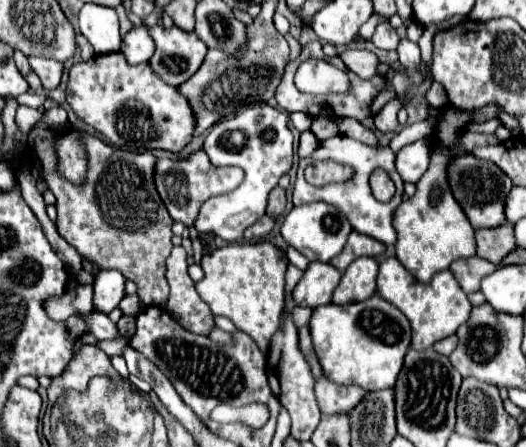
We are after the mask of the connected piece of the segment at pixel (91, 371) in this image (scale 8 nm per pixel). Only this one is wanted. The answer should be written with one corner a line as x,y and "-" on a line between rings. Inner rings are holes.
82,345
80,353
68,363
66,371
60,377
54,377
48,387
48,409
56,403
58,395
64,389
86,389
88,381
94,375
108,375
120,379
120,375
110,365
110,357
106,357
94,345

